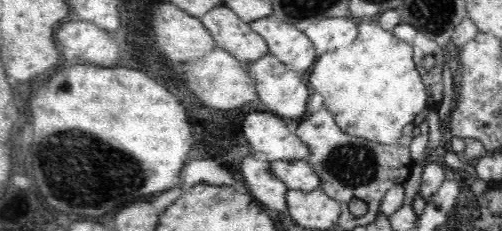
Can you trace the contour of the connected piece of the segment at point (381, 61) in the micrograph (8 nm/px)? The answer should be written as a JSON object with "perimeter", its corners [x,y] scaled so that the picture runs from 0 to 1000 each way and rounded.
{"perimeter":[[[725,78],[709,113],[709,165],[691,203],[631,242],[620,290],[616,359],[643,416],[645,459],[681,558],[727,606],[755,623],[783,623],[801,584],[805,545],[823,528],[835,485],[853,459],[845,351],[825,273],[821,203],[793,173],[781,134],[769,134],[743,78]]]}

